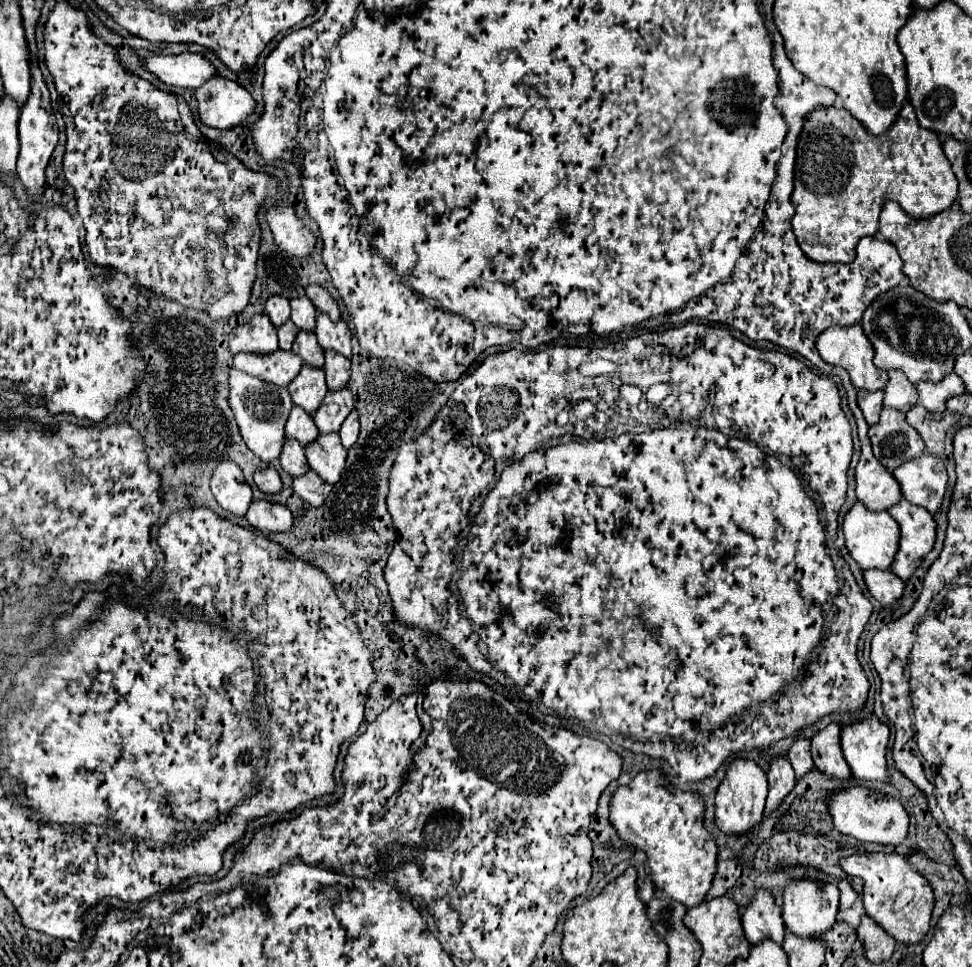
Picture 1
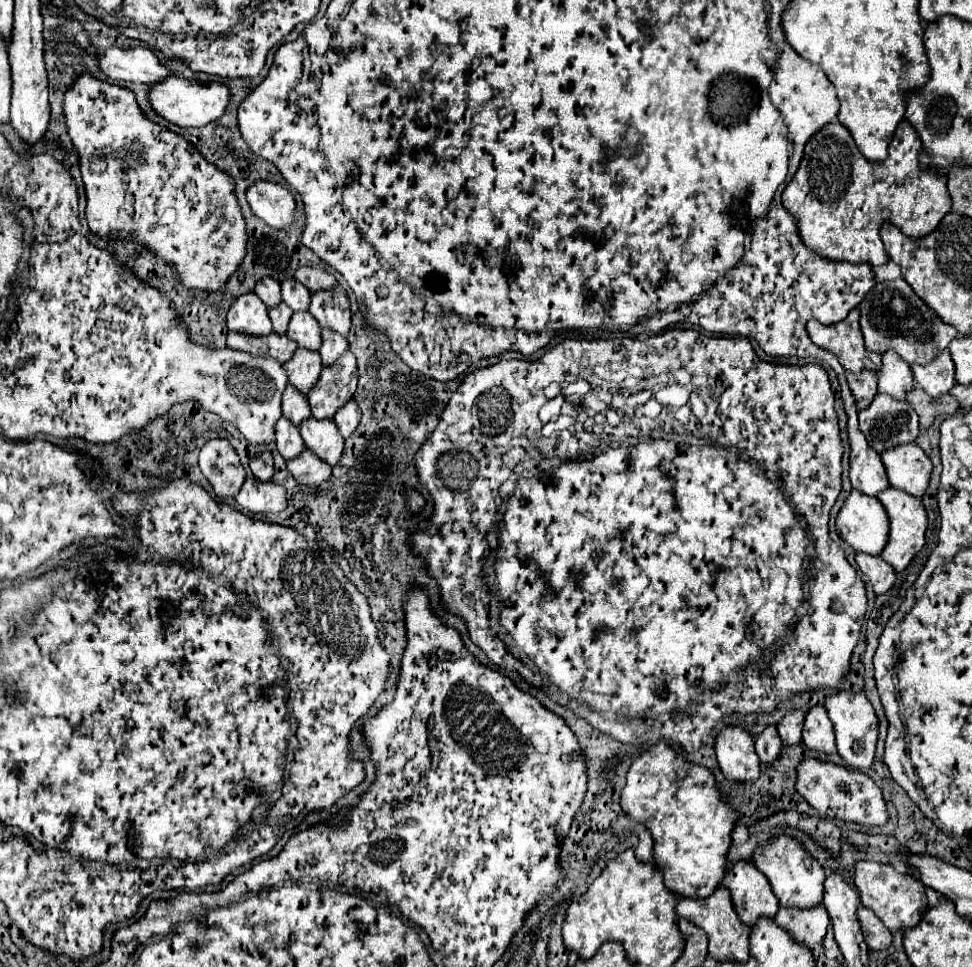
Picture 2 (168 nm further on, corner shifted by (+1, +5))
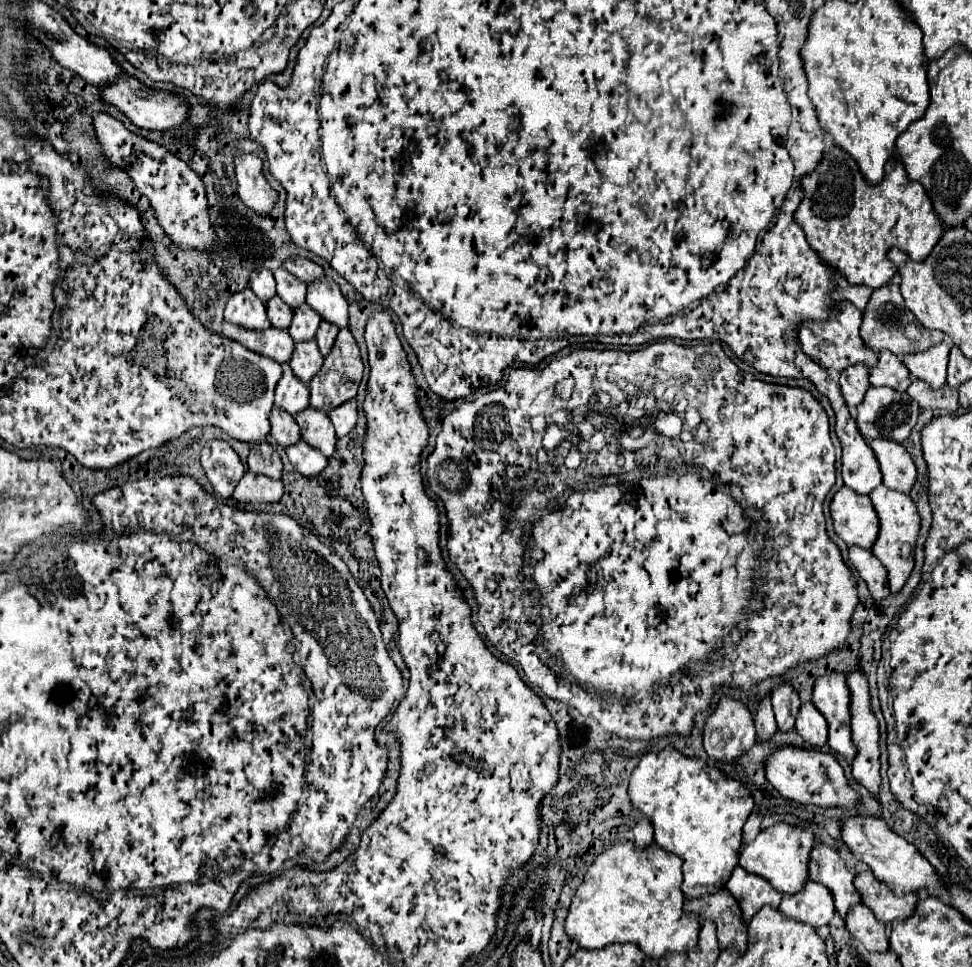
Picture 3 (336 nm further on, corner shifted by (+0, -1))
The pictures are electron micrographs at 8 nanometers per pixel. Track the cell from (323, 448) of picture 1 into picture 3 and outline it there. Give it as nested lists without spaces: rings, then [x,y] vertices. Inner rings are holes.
[[[308,406],[300,414],[296,414],[296,422],[300,426],[302,438],[310,446],[320,450],[326,458],[330,458],[334,454],[336,434],[334,434],[334,426],[332,426],[328,414],[324,414],[322,410],[312,410]]]

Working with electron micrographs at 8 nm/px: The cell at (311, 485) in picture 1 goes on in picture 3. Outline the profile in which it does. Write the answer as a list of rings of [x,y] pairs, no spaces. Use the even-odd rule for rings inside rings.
[[[304,440],[296,442],[296,446],[286,448],[286,454],[288,454],[292,466],[302,476],[316,476],[316,474],[320,474],[320,470],[324,470],[326,462],[328,462],[328,458],[324,458],[324,454],[320,454],[316,448],[308,446],[308,442],[304,442]]]

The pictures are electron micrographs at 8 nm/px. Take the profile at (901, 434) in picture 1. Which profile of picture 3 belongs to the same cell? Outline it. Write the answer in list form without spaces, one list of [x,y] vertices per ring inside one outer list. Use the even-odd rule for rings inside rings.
[[[870,386],[862,404],[856,408],[856,422],[858,422],[858,430],[862,432],[862,436],[866,436],[868,440],[872,438],[884,438],[884,440],[894,440],[894,442],[904,442],[910,434],[910,430],[916,424],[918,418],[918,404],[906,394],[906,392],[896,392],[892,388],[874,388]]]

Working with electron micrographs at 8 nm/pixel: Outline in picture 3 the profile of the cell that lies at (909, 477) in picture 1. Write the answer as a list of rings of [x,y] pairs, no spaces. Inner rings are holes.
[[[882,438],[868,440],[868,446],[876,454],[884,486],[908,494],[916,482],[916,466],[906,448],[898,442],[888,442]]]

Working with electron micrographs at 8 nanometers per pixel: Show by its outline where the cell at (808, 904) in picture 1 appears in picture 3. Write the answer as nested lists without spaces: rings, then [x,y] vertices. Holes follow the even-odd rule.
[[[774,824],[762,830],[752,842],[742,848],[740,866],[746,872],[766,878],[776,890],[784,894],[796,894],[804,888],[808,880],[808,858],[814,846],[814,832],[810,828],[798,828],[788,824]]]

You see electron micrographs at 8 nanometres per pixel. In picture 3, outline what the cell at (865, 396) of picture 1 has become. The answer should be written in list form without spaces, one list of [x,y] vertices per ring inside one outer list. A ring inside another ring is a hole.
[[[864,364],[848,366],[848,370],[840,372],[838,386],[842,390],[842,396],[848,406],[858,406],[864,400],[866,390],[870,388],[868,382],[868,368]]]

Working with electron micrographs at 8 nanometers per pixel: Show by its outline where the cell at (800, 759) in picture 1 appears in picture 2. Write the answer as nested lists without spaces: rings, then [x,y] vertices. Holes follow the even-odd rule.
[[[795,710],[795,712],[787,712],[787,716],[777,724],[779,736],[781,736],[781,740],[783,740],[785,746],[793,748],[793,746],[801,744],[803,720],[805,720],[805,714],[801,710]]]

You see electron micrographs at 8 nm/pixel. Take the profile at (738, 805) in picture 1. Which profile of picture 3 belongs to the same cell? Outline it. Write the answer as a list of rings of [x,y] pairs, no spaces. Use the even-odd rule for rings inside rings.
[[[720,698],[702,728],[704,750],[718,762],[734,762],[754,746],[756,730],[750,710],[732,698]]]

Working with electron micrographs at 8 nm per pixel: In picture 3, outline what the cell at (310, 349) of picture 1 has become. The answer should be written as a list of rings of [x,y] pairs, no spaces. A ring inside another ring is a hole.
[[[308,304],[298,306],[298,310],[294,310],[294,318],[292,324],[288,328],[290,336],[294,342],[304,342],[304,340],[312,340],[318,326],[320,326],[320,314],[316,314],[316,310],[312,310]]]

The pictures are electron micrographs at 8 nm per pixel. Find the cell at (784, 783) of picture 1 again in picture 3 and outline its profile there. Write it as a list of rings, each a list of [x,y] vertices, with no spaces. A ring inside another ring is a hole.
[[[764,696],[758,702],[756,714],[754,714],[754,724],[756,724],[756,732],[758,732],[760,740],[768,740],[778,730],[776,720],[774,720],[774,712],[770,706],[770,696]]]

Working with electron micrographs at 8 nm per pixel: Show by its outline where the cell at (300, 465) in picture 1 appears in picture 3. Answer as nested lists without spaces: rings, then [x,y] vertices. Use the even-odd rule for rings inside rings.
[[[274,406],[270,412],[270,424],[272,424],[270,436],[282,448],[288,448],[300,440],[300,428],[298,428],[294,416],[290,416],[286,410],[280,410],[278,406]]]

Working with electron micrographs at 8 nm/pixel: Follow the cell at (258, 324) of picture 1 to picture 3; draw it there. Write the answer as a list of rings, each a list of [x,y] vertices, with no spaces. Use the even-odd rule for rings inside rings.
[[[244,288],[228,298],[224,320],[248,330],[266,330],[270,326],[264,302],[250,288]]]

